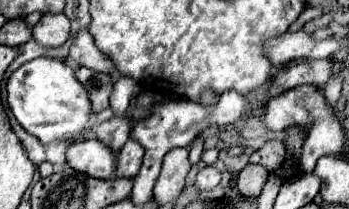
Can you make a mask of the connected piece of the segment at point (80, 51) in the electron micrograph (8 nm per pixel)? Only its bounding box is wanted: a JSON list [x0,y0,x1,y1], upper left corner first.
[68,31,116,77]

